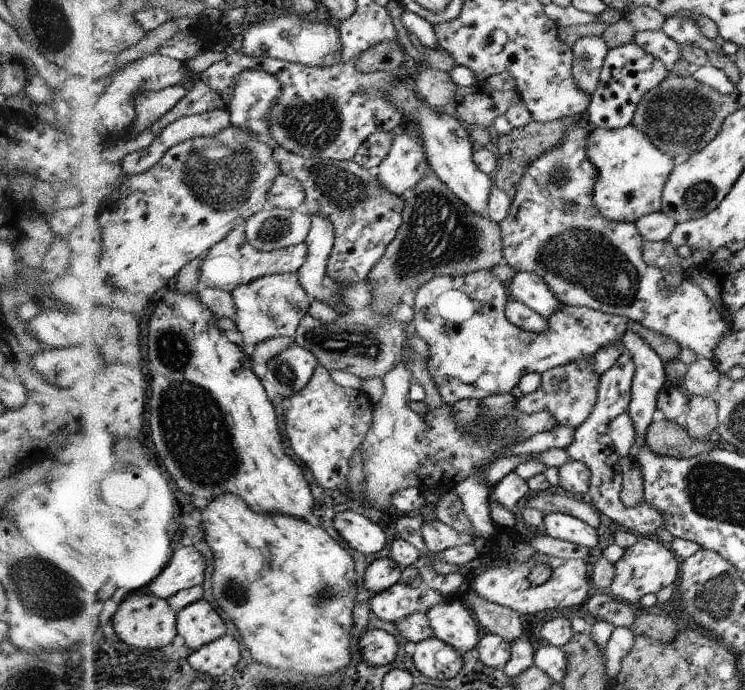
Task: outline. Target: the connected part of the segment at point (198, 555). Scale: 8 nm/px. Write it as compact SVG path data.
M184 546L181 550L175 552L162 575L154 583L148 585L147 593L169 600L184 590L191 590L196 586L203 585L206 582L206 570L208 570L208 562L206 562L204 554L194 546Z

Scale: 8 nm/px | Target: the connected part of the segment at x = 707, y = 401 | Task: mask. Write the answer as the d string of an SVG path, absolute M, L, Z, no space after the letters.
M692 396L686 414L686 432L690 438L704 440L719 426L719 406L715 396Z

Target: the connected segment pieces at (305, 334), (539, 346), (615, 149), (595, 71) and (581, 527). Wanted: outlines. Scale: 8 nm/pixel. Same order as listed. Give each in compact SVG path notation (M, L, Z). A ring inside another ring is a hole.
M308 314L298 330L295 344L316 354L320 364L330 370L344 370L362 380L376 377L382 380L387 373L391 373L394 366L400 364L408 328L409 324L396 321L394 324L374 327L344 324L340 320L326 324Z
M476 270L476 272L468 272L464 276L436 276L432 278L430 282L426 282L422 288L418 288L418 294L414 296L411 301L411 305L414 308L414 330L416 334L420 336L426 344L428 344L427 352L427 364L426 368L442 396L442 403L448 404L448 406L453 406L456 402L463 401L464 399L475 399L482 400L482 398L487 398L492 394L509 394L516 393L516 388L519 385L520 378L523 378L523 374L538 373L540 376L543 373L547 373L548 370L556 369L557 367L564 366L564 364L570 364L570 362L576 362L578 358L593 358L597 354L598 350L604 350L604 346L608 344L614 344L618 340L623 340L624 334L627 333L628 320L625 317L620 317L619 315L610 315L601 311L594 311L593 309L587 307L578 307L573 305L562 305L562 308L554 314L547 318L548 320L548 330L540 332L540 334L532 334L532 332L525 333L524 330L520 330L514 324L507 319L507 304L508 304L508 294L506 294L506 288L502 284L501 280L494 278L489 270Z
M634 124L615 130L594 127L588 138L587 152L598 172L594 200L602 218L610 222L635 224L642 217L660 212L663 190L676 166L676 158L659 150L646 132Z
M591 35L580 38L572 46L572 74L576 78L578 88L582 88L582 92L586 92L590 97L599 86L599 75L610 49L604 38Z
M564 513L545 514L542 533L589 549L598 544L598 536L592 526Z

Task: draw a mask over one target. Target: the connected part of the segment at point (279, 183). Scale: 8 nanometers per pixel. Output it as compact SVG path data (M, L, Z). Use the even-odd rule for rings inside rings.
M289 175L276 178L270 190L271 206L282 209L301 210L307 203L307 191L304 182Z

